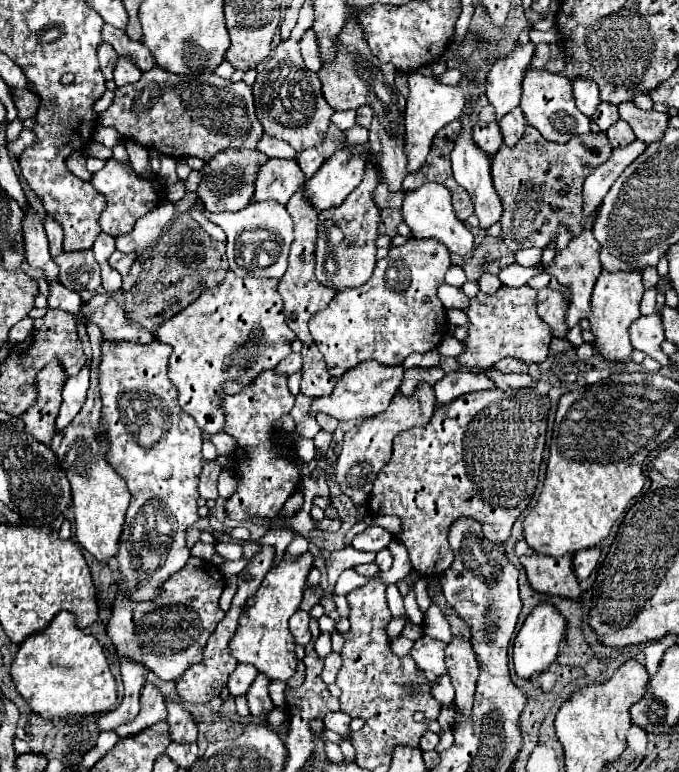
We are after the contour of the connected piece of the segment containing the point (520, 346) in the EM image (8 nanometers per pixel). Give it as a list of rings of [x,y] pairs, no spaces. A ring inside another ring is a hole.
[[[502,285],[494,295],[478,291],[478,295],[470,299],[470,305],[464,311],[468,317],[468,337],[462,341],[464,351],[454,359],[460,365],[472,369],[490,369],[504,357],[516,357],[526,365],[542,363],[548,357],[552,333],[538,315],[536,303],[538,291],[528,285],[518,289]]]

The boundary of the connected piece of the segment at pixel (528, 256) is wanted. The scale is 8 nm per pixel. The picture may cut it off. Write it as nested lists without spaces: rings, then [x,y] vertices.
[[[540,249],[516,251],[516,263],[520,263],[520,265],[534,265],[534,261],[540,261],[540,257],[542,257]]]

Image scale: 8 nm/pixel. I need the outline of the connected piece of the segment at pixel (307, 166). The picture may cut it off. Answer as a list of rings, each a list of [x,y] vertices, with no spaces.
[[[314,147],[304,149],[302,153],[298,153],[296,159],[298,159],[298,165],[300,165],[302,173],[306,175],[306,179],[310,179],[322,167],[322,163],[324,163],[324,157]]]

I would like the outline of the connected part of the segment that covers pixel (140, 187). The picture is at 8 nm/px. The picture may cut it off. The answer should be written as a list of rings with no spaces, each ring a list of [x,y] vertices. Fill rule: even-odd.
[[[114,157],[106,159],[106,165],[92,175],[90,185],[94,185],[94,189],[106,197],[106,209],[100,215],[100,227],[104,233],[112,237],[130,233],[140,217],[144,217],[150,209],[156,209],[162,203],[162,195],[164,195],[162,183],[156,177],[150,179],[136,177],[132,165],[116,161]]]

